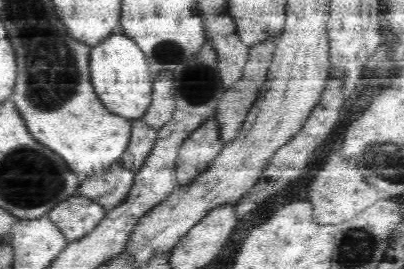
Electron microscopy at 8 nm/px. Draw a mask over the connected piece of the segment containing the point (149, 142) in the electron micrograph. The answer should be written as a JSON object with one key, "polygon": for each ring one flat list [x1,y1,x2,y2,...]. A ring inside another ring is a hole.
{"polygon":[[141,119,133,120,131,141,127,151,121,157,119,165,123,165,123,167,132,171,134,175,137,175,145,160,149,157,149,153,155,147,157,138,157,128,147,125]]}

